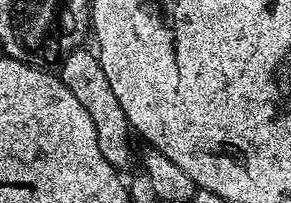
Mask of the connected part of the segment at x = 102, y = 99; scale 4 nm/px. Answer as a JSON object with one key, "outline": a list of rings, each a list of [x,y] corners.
{"outline":[[[86,48],[73,50],[59,66],[59,77],[65,87],[75,96],[76,100],[86,109],[88,116],[95,125],[96,140],[99,142],[99,150],[112,166],[124,170],[133,160],[131,150],[131,127],[126,118],[126,113],[120,107],[111,84],[108,83],[107,74],[103,70],[101,61],[96,53]]]}

